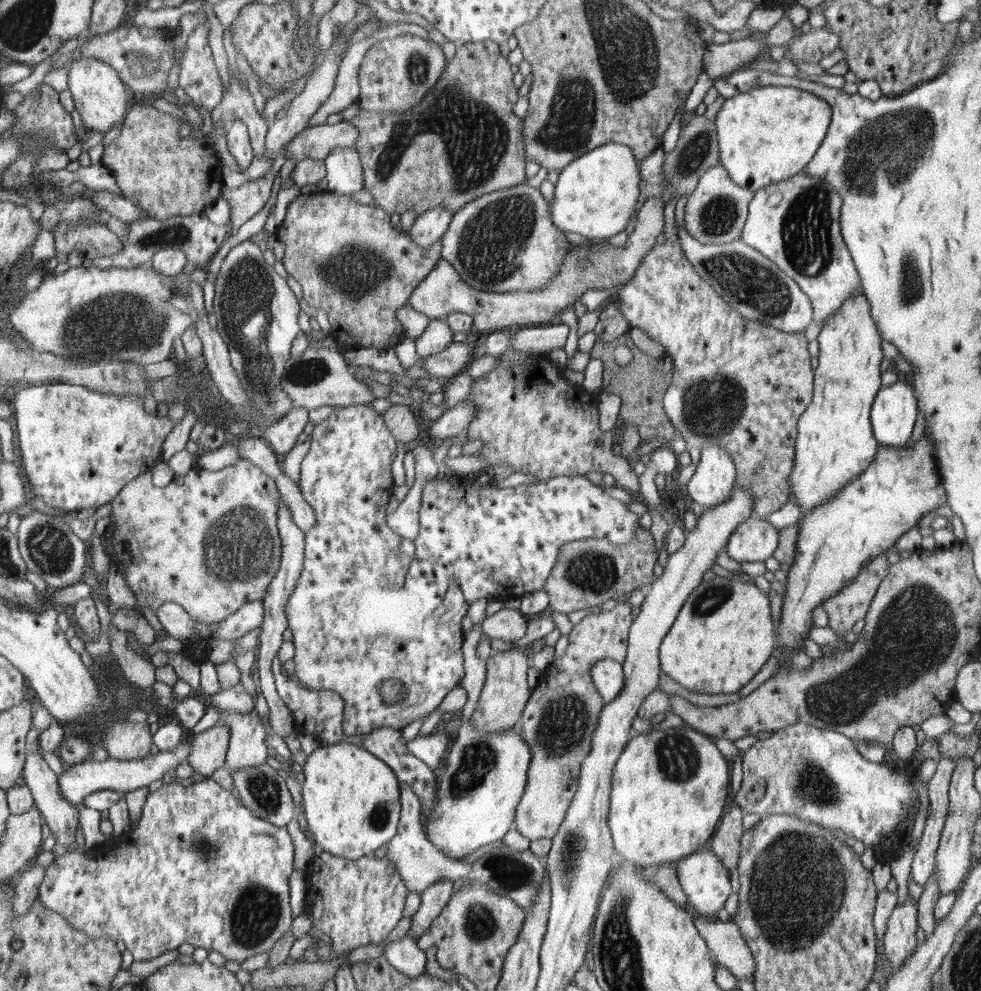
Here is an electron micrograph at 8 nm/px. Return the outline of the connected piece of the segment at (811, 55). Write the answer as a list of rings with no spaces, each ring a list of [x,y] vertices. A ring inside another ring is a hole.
[[[826,26],[812,28],[804,39],[795,37],[790,40],[786,48],[786,58],[789,58],[794,64],[797,62],[820,64],[822,58],[832,54],[836,48],[840,48],[838,36],[829,29]]]

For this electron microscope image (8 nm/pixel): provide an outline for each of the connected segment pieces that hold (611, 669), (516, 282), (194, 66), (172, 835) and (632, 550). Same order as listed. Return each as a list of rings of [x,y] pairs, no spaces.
[[[606,658],[606,660],[596,662],[592,666],[591,675],[596,688],[607,702],[612,702],[614,698],[617,698],[624,688],[623,664],[615,660]]]
[[[528,184],[499,190],[473,200],[452,215],[452,221],[441,238],[441,259],[446,260],[468,285],[482,291],[503,294],[506,291],[534,291],[555,277],[571,250],[561,229],[552,222],[549,203],[540,190]]]
[[[208,23],[198,24],[188,38],[182,54],[179,86],[184,89],[186,96],[190,98],[190,102],[192,102],[194,107],[204,106],[204,108],[208,108],[209,111],[213,112],[217,109],[225,95],[222,78],[215,71],[217,68],[209,46],[209,30],[206,27],[207,25]]]
[[[212,779],[202,780],[182,786],[182,784],[163,785],[154,792],[149,792],[144,801],[144,808],[140,821],[136,823],[136,829],[130,829],[117,837],[109,839],[109,853],[103,856],[102,860],[96,862],[92,856],[86,856],[84,850],[77,850],[65,853],[64,856],[56,857],[50,867],[46,869],[40,885],[38,885],[37,899],[50,908],[52,912],[57,912],[72,924],[72,928],[92,939],[106,936],[110,940],[122,940],[126,948],[130,950],[134,960],[150,960],[156,958],[164,952],[176,950],[181,944],[187,942],[195,948],[204,948],[210,952],[216,950],[227,960],[245,961],[250,956],[269,952],[276,942],[288,932],[292,924],[292,910],[288,904],[288,878],[292,874],[292,860],[294,860],[294,848],[292,840],[288,836],[287,827],[274,825],[271,821],[264,820],[263,817],[256,816],[247,806],[240,802],[235,793],[224,790],[220,784]]]
[[[641,525],[636,529],[634,539],[626,544],[614,544],[604,538],[564,539],[555,568],[543,588],[549,595],[548,610],[568,615],[574,610],[600,606],[606,600],[621,601],[622,596],[634,588],[650,586],[654,580],[654,564],[656,544],[652,531]]]

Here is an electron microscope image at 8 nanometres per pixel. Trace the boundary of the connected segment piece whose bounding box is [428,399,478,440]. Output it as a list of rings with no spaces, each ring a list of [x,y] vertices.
[[[460,399],[454,407],[444,409],[444,412],[428,428],[430,435],[442,440],[461,435],[470,426],[478,412],[478,407],[472,401]]]

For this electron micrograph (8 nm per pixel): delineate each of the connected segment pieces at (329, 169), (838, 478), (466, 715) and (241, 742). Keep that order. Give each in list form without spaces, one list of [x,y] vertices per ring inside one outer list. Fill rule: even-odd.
[[[336,147],[323,160],[327,192],[352,195],[364,188],[364,172],[354,147]]]
[[[855,294],[846,300],[840,309],[822,322],[817,337],[819,344],[819,367],[814,374],[813,396],[798,422],[798,443],[795,445],[795,467],[792,468],[788,483],[792,489],[791,499],[802,507],[803,515],[815,510],[816,505],[832,499],[838,489],[848,486],[850,479],[868,468],[879,442],[873,435],[871,408],[881,389],[883,345],[876,321],[870,313],[870,306],[864,294]]]
[[[488,598],[475,600],[468,611],[468,618],[473,621],[474,628],[463,642],[466,676],[460,685],[467,692],[467,701],[461,712],[463,722],[446,755],[445,764],[448,768],[437,779],[436,805],[425,826],[428,846],[435,847],[446,859],[463,859],[482,846],[504,838],[526,791],[528,767],[531,766],[531,752],[519,734],[519,726],[502,733],[480,733],[470,723],[486,680],[487,661],[476,656],[476,647],[483,633],[480,623],[486,619],[487,603]]]
[[[256,709],[253,712],[237,714],[223,712],[217,726],[228,728],[230,747],[223,765],[231,774],[246,768],[260,767],[268,756],[267,736],[262,718]]]

